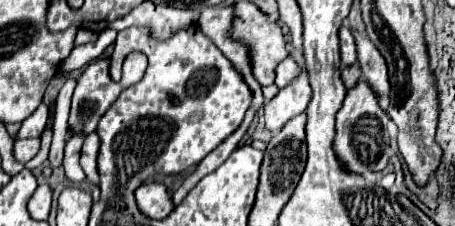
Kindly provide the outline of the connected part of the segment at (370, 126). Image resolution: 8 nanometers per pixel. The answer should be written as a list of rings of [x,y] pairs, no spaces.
[[[358,80],[354,88],[348,90],[342,108],[336,114],[336,138],[334,138],[334,150],[346,170],[364,174],[368,170],[384,170],[388,164],[388,114],[380,108],[376,94],[368,86],[366,80]]]

